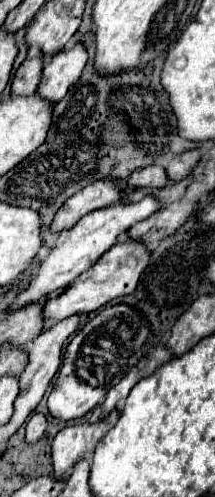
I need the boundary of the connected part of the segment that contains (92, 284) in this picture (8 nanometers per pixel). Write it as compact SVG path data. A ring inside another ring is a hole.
M127 238L125 242L117 242L87 272L77 276L75 282L71 282L71 286L67 286L67 290L63 290L57 298L51 298L45 304L45 308L43 308L45 320L63 320L71 314L93 312L93 310L103 308L107 302L111 302L115 298L133 294L139 284L141 274L149 266L149 260L151 260L151 250L147 250L147 246L143 242L137 242L133 238Z

